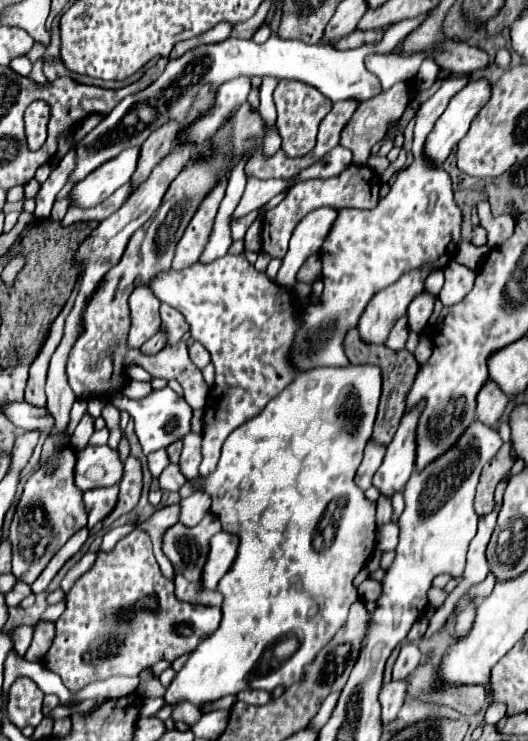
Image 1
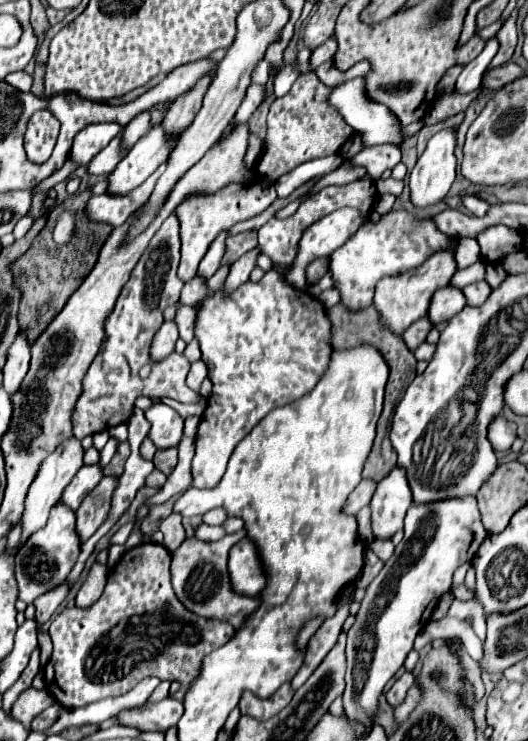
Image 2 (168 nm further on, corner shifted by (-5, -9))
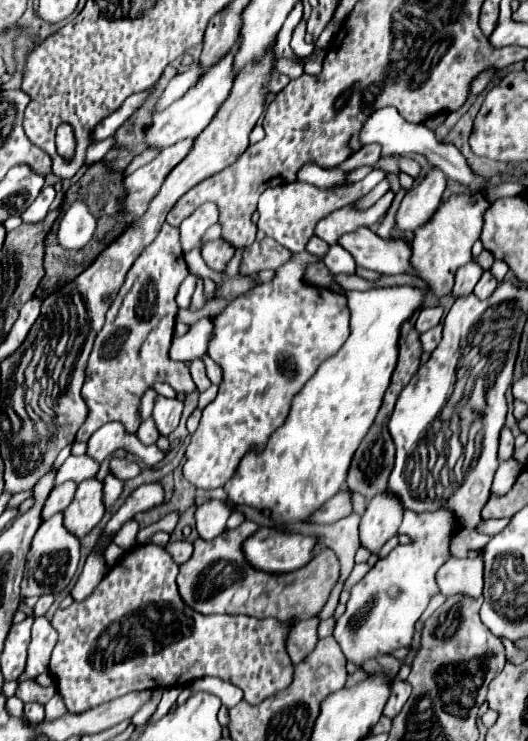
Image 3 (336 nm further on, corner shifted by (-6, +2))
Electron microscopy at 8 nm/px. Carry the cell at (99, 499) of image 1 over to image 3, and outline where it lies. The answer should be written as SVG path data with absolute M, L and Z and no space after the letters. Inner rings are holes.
M88 478L78 484L70 506L64 510L64 528L76 538L82 538L102 520L102 516L102 482Z

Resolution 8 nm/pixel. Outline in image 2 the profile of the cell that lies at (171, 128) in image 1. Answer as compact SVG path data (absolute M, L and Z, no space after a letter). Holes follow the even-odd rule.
M205 75L203 79L197 81L197 85L187 91L185 95L179 95L173 103L171 109L167 111L161 127L167 131L167 135L181 135L181 131L185 131L189 127L189 123L193 121L193 117L197 115L203 95L207 91L211 83L211 75Z

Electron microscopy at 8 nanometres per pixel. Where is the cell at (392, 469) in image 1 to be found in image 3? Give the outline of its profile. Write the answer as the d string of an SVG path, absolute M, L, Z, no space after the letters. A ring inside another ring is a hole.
M382 492L374 496L360 520L360 544L372 554L378 554L380 548L398 534L402 514L404 508L392 494Z

